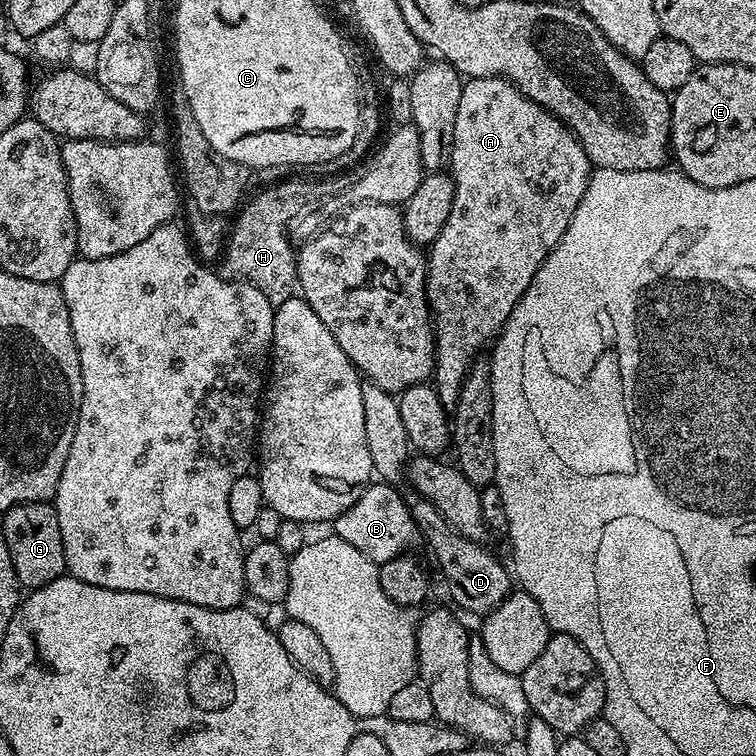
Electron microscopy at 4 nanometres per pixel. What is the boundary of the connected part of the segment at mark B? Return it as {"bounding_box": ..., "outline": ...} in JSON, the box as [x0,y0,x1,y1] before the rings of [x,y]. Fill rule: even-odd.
{"bounding_box":[334,482,418,566],"outline":[[[373,482],[358,498],[358,502],[354,502],[354,506],[349,508],[340,515],[334,522],[334,535],[342,538],[342,542],[350,542],[350,546],[354,546],[354,550],[362,550],[362,554],[366,554],[366,558],[370,558],[377,566],[390,562],[394,558],[405,555],[409,551],[408,548],[415,540],[418,540],[416,523],[408,509],[408,501],[402,495],[400,497],[399,487],[393,486],[387,482]]]}

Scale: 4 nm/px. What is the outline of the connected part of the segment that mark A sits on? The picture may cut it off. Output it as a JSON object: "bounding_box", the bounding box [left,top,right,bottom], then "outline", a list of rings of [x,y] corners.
{"bounding_box":[426,76,594,410],"outline":[[[500,76],[494,78],[478,78],[468,80],[462,90],[462,98],[458,102],[458,118],[454,118],[454,142],[452,143],[452,158],[450,175],[454,182],[454,206],[450,209],[450,218],[446,218],[446,226],[442,226],[442,234],[426,252],[428,261],[428,307],[434,317],[434,335],[436,338],[436,370],[434,387],[445,408],[451,410],[456,406],[458,392],[466,374],[471,370],[474,361],[481,355],[480,348],[487,349],[504,329],[504,323],[510,314],[520,305],[526,294],[526,286],[534,282],[534,274],[538,274],[538,266],[556,248],[556,243],[566,234],[566,226],[570,226],[570,218],[574,218],[574,210],[580,208],[582,194],[588,192],[588,180],[594,174],[594,166],[586,158],[586,150],[578,142],[578,138],[568,129],[553,112],[547,112],[538,102],[526,98],[526,94],[518,91],[510,81]]]}

